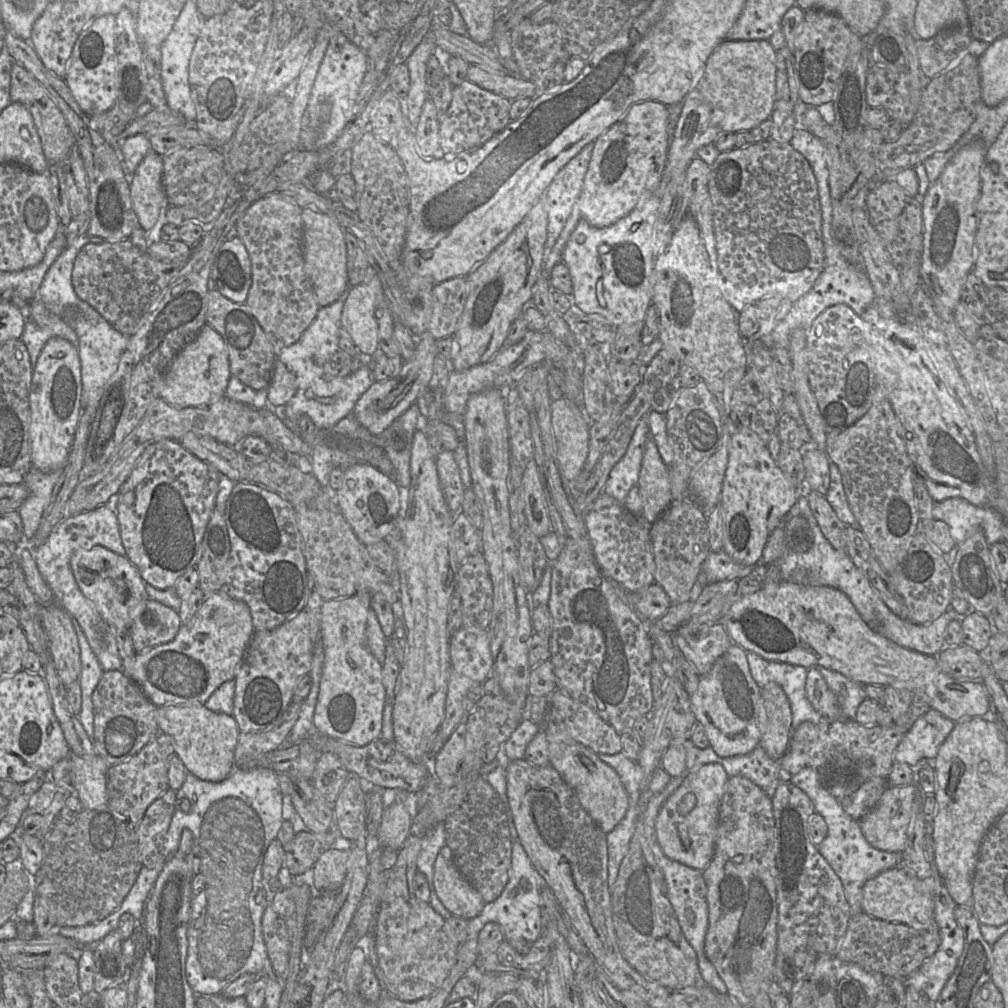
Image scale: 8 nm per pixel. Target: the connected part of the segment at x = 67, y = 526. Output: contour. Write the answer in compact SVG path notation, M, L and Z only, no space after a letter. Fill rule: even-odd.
M104 504L62 520L51 531L46 542L35 549L34 558L41 576L53 591L56 603L78 621L103 671L123 671L114 630L83 595L70 568L70 559L76 550L90 549L95 545L101 545L121 556L127 556L120 536L117 513Z

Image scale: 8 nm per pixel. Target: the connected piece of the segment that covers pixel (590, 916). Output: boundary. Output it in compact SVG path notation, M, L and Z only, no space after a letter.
M525 758L512 760L506 766L507 797L518 840L534 869L549 887L570 922L585 944L595 963L605 972L610 982L619 989L628 990L647 1004L654 998L667 998L670 990L646 979L624 958L616 937L612 918L611 893L608 889L608 854L606 834L581 806L576 792L563 780L551 765L536 766Z

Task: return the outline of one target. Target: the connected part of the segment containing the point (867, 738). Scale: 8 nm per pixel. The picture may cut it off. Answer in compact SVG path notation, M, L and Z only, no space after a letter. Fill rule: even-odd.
M916 691L907 713L889 726L861 725L854 720L844 719L823 720L819 723L805 721L793 730L788 750L802 767L817 769L826 786L848 783L860 786L874 777L888 778L895 749L914 722L930 709L924 693Z

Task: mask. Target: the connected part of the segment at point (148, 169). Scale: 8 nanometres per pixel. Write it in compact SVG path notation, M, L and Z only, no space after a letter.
M150 150L129 179L130 198L139 227L155 232L163 220L166 196L162 186L163 156Z

